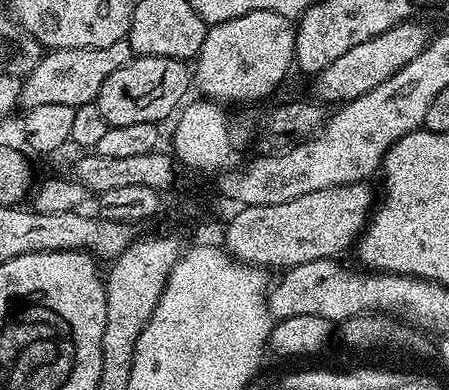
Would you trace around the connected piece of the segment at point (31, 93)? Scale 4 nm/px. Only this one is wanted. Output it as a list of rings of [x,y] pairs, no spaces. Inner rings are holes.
[[[126,38],[117,40],[117,44],[109,44],[109,48],[65,48],[44,53],[23,78],[19,106],[28,111],[41,108],[41,104],[69,104],[77,107],[95,102],[101,92],[101,84],[105,84],[105,80],[109,80],[109,76],[113,76],[117,68],[125,68],[125,64],[129,64],[132,57],[133,51]]]

